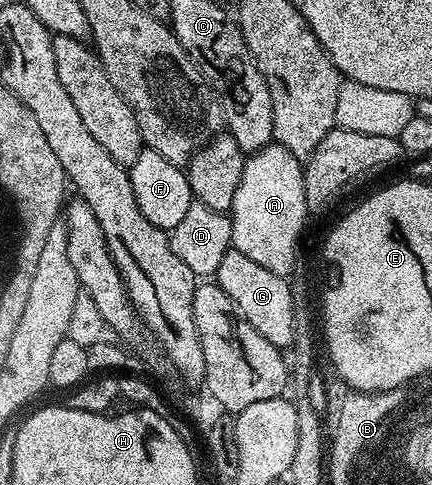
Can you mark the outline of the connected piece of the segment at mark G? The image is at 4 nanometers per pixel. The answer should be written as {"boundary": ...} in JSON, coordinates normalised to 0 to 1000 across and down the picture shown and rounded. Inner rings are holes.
{"boundary":[[[535,509],[523,524],[514,524],[514,542],[495,571],[495,584],[542,623],[546,641],[616,705],[625,705],[637,718],[667,722],[678,715],[683,697],[683,639],[676,631],[674,590],[660,571],[597,548],[597,540],[556,522],[551,513]]]}

